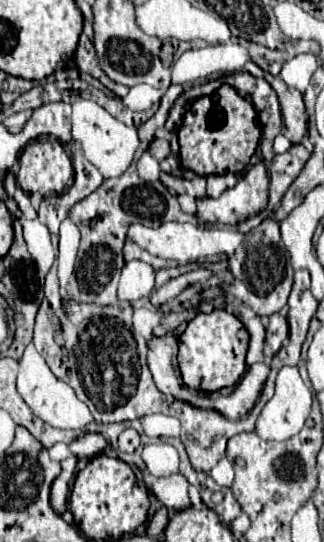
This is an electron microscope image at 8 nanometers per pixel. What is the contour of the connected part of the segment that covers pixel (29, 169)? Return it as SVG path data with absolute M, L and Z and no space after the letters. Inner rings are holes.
M37 139L21 153L17 185L25 193L39 193L43 197L47 193L63 193L71 181L71 159L57 139Z

